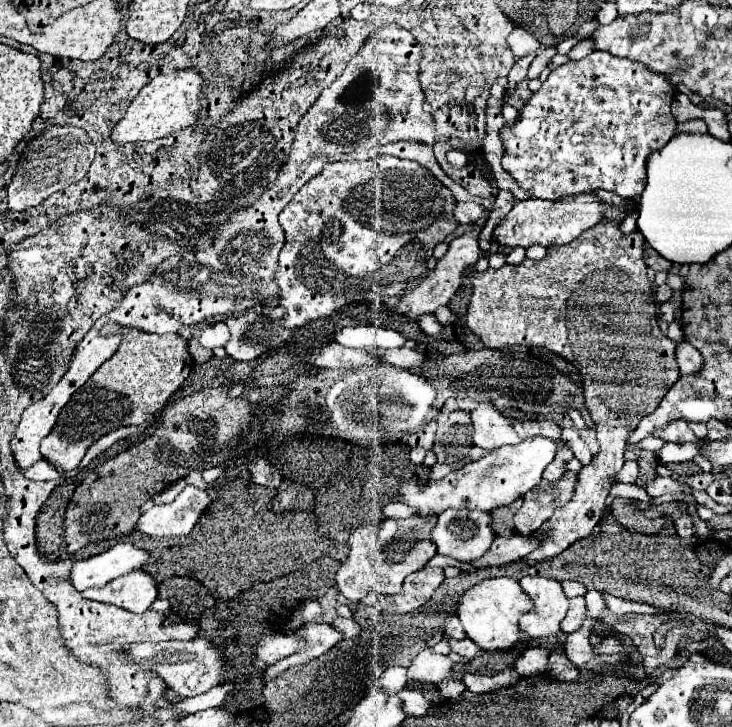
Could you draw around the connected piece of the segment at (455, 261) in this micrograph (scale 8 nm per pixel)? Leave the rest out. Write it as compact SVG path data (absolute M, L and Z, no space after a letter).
M485 202L485 216L483 216L481 220L477 220L475 226L473 226L469 232L465 232L463 236L455 238L455 240L449 244L447 254L445 254L441 260L437 260L437 268L435 268L431 274L427 274L427 278L423 278L419 286L411 288L411 290L401 298L401 304L409 306L407 316L409 316L411 320L417 320L417 316L421 316L421 314L425 314L425 312L435 312L439 306L445 306L445 304L453 298L453 294L459 290L459 286L461 286L461 282L463 282L463 278L465 278L465 274L475 268L475 264L477 264L479 256L481 256L481 250L479 250L479 246L477 246L477 238L479 238L481 228L483 228L485 222L487 222L491 210L493 210L493 202Z

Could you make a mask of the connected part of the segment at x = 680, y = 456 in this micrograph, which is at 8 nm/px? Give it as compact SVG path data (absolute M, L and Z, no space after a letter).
M695 440L695 442L689 442L689 444L665 444L661 448L661 462L667 464L667 462L687 462L687 460L693 460L701 448L703 448L705 440Z

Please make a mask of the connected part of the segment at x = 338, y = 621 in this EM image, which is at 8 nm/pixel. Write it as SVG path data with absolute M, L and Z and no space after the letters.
M337 616L331 626L333 626L335 630L339 630L339 632L343 634L343 638L353 638L353 636L357 636L357 634L361 632L359 624L357 624L353 618L341 618L341 616Z

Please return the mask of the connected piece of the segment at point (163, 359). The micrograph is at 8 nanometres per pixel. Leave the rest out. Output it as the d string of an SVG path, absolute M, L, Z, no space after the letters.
M139 330L125 332L125 338L115 356L71 396L61 410L53 430L41 440L43 458L59 472L69 472L79 466L87 448L101 436L121 428L143 424L151 414L157 414L171 394L185 382L193 368L193 358L187 340L179 334L143 334Z

